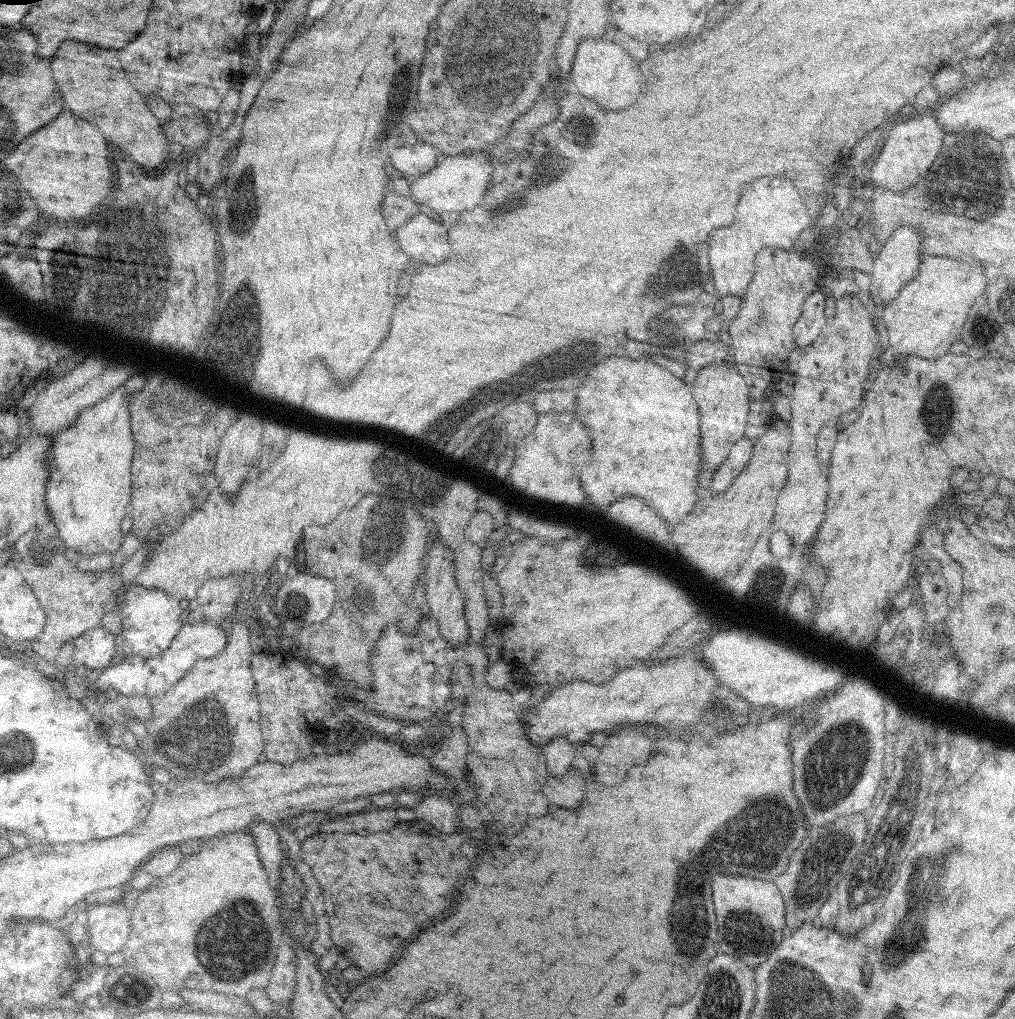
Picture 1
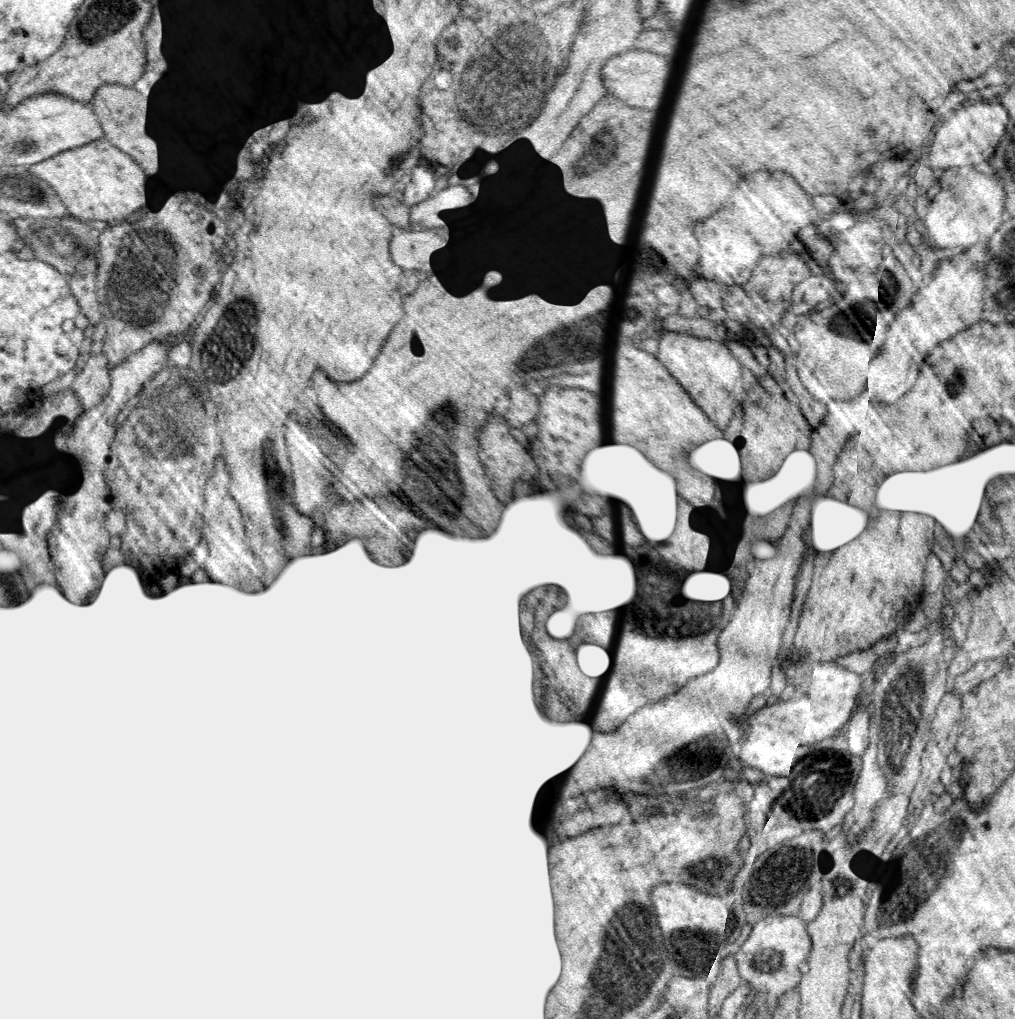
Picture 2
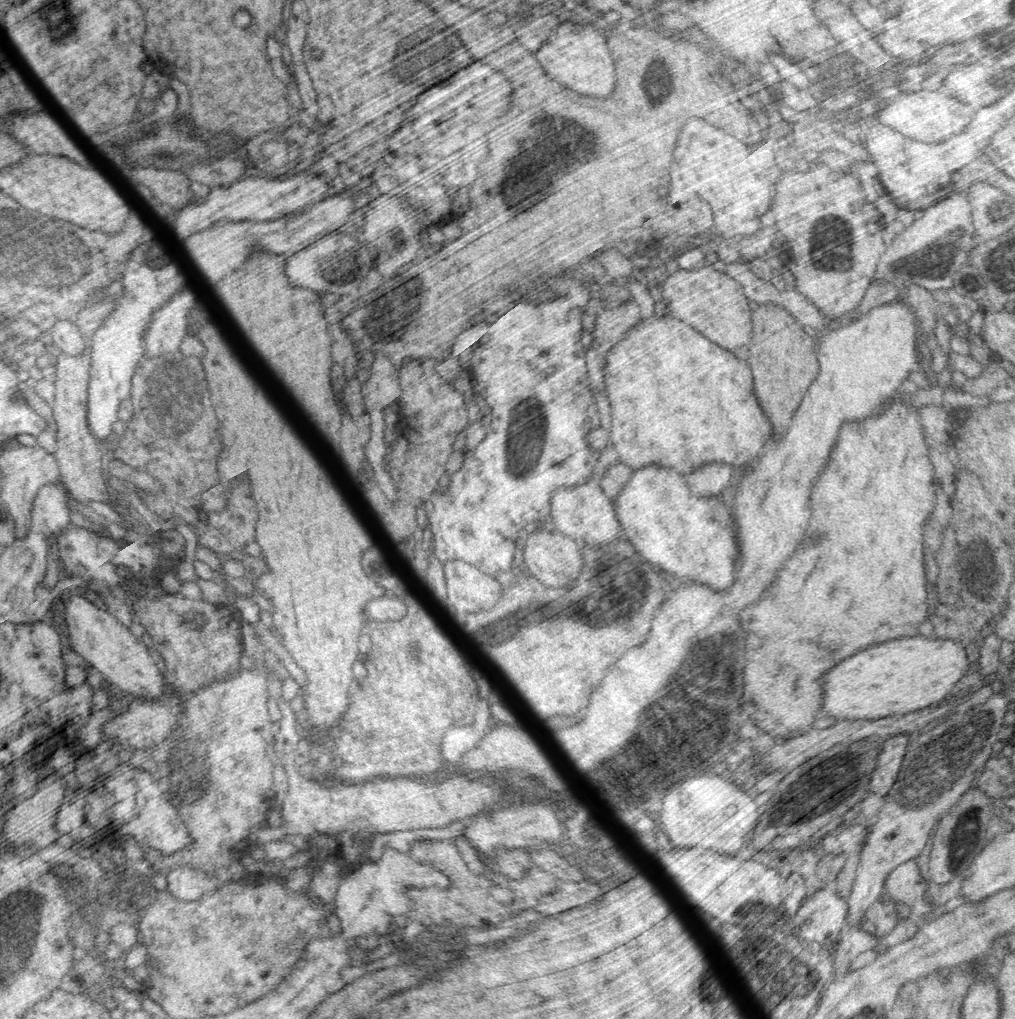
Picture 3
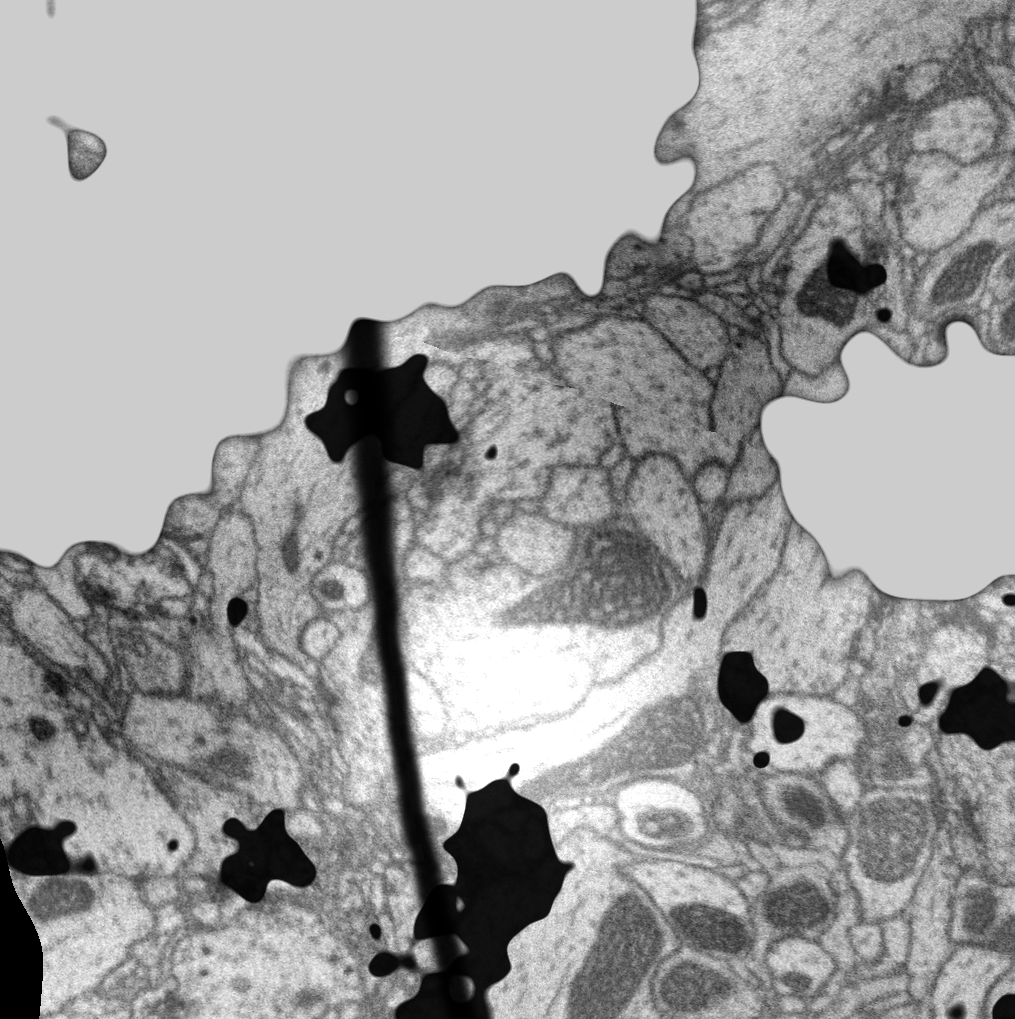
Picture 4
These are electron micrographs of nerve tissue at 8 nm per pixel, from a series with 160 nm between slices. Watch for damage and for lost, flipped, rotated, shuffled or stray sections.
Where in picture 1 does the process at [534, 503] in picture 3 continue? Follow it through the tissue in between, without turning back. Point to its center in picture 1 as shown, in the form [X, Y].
[551, 458]

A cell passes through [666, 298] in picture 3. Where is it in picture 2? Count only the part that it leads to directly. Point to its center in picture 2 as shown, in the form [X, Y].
[706, 370]

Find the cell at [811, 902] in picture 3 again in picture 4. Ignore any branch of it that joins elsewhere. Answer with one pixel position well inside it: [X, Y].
[799, 965]

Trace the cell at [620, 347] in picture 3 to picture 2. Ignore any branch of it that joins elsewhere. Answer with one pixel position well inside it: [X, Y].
[645, 424]

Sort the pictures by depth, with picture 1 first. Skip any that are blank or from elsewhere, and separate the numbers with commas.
1, 2, 4, 3

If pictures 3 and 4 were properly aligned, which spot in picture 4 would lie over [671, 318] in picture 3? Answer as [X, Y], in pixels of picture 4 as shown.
[641, 322]

